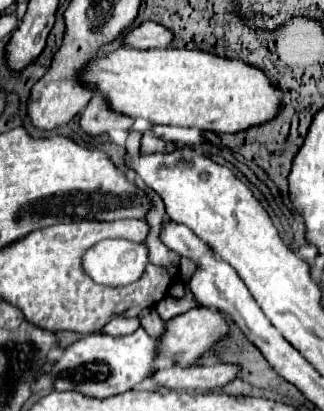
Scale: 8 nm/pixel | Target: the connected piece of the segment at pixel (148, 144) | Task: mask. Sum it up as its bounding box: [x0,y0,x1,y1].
[140,124,176,152]

